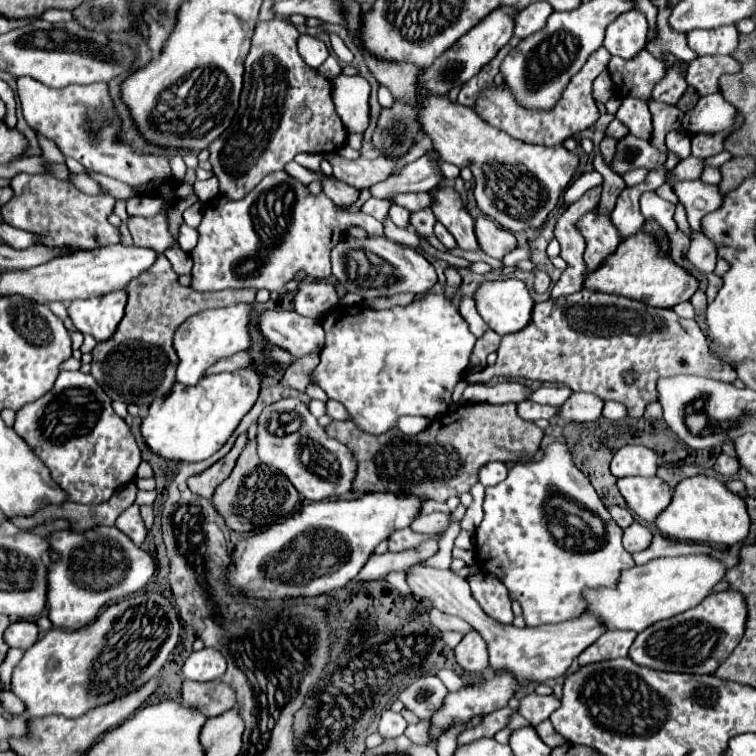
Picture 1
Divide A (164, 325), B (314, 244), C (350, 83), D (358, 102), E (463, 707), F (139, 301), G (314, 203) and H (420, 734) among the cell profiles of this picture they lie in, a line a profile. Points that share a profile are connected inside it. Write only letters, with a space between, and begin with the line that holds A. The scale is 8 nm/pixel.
A F
B G
C D
E
H

